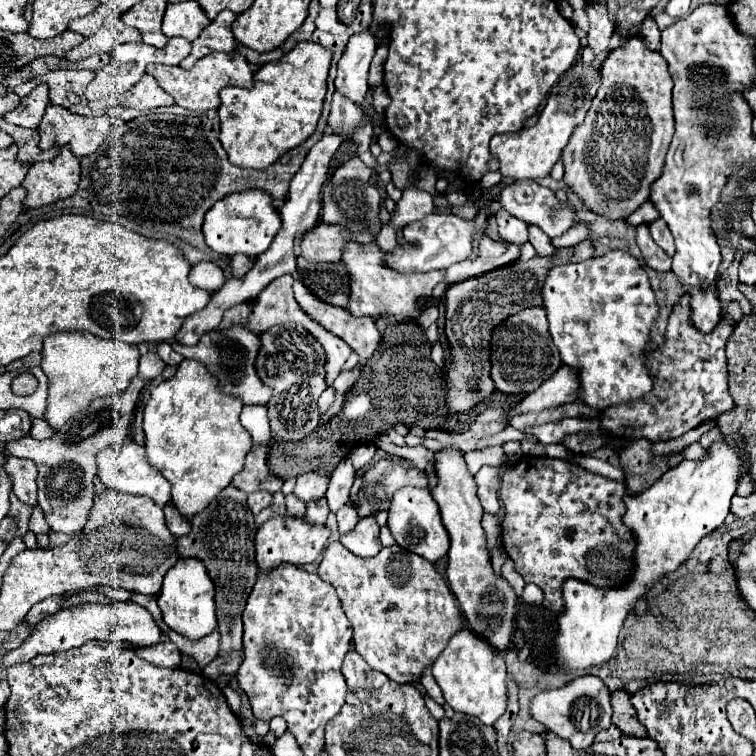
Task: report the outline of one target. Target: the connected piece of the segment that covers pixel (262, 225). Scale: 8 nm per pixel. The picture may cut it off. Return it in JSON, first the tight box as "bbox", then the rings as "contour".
{"bbox":[203,190,281,256],"contour":[[[245,190],[225,196],[217,204],[213,204],[213,208],[205,214],[203,222],[203,234],[207,246],[225,256],[235,256],[235,254],[259,256],[269,248],[279,228],[281,228],[281,216],[273,208],[271,196],[265,190]]]}

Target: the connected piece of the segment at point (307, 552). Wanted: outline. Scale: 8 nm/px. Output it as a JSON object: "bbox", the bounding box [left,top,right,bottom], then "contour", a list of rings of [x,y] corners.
{"bbox":[255,518,329,572],"contour":[[[271,518],[267,520],[255,534],[255,560],[259,572],[269,572],[269,568],[277,568],[281,564],[293,564],[303,566],[309,562],[315,562],[317,556],[323,552],[329,538],[329,528],[313,528],[311,524],[305,524],[303,518]]]}

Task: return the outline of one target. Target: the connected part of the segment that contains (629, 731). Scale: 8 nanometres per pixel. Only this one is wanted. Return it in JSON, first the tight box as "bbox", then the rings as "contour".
{"bbox":[611,690,647,738],"contour":[[[625,690],[613,692],[611,706],[613,706],[613,724],[621,730],[623,736],[635,736],[635,738],[647,736],[647,730],[639,724],[637,712],[629,702],[629,694]]]}

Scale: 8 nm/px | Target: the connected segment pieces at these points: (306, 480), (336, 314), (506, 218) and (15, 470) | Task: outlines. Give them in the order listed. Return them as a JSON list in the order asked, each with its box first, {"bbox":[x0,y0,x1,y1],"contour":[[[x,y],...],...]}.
[{"bbox":[293,472,329,504],"contour":[[[307,472],[307,474],[301,474],[295,482],[295,488],[293,488],[293,494],[303,500],[305,504],[309,504],[311,500],[319,500],[325,496],[325,490],[327,490],[327,484],[329,484],[329,478],[327,476],[321,476],[319,472]]]},{"bbox":[295,280,381,360],"contour":[[[295,280],[295,298],[301,310],[321,324],[327,332],[335,334],[337,338],[345,340],[353,352],[359,354],[361,360],[369,360],[381,342],[381,334],[373,320],[369,318],[353,318],[345,308],[333,308],[331,304],[321,304],[321,300],[313,300],[301,280]]]},{"bbox":[495,210,527,244],"contour":[[[499,210],[495,214],[495,218],[497,218],[499,234],[505,242],[511,242],[511,244],[525,244],[527,242],[527,224],[523,220],[517,220],[515,216],[511,216],[505,210]]]},{"bbox":[3,456,37,506],"contour":[[[5,456],[3,468],[13,484],[15,496],[31,506],[37,506],[37,468],[33,460],[23,460],[15,456]]]}]

